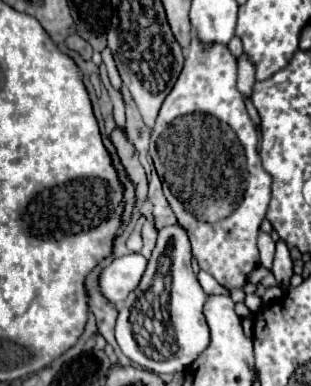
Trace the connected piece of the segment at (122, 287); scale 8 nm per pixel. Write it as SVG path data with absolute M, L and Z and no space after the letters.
M128 254L114 258L98 276L98 288L104 298L112 302L122 302L140 282L146 268L146 258L140 254Z

